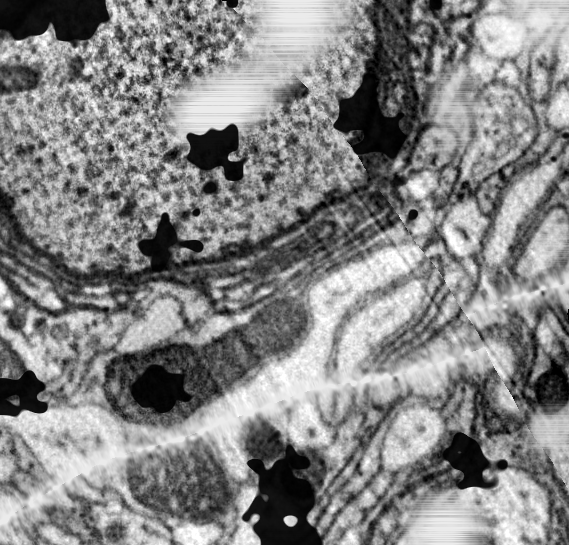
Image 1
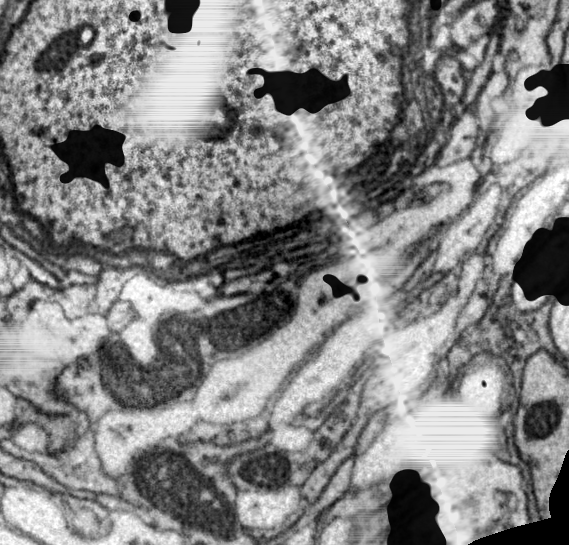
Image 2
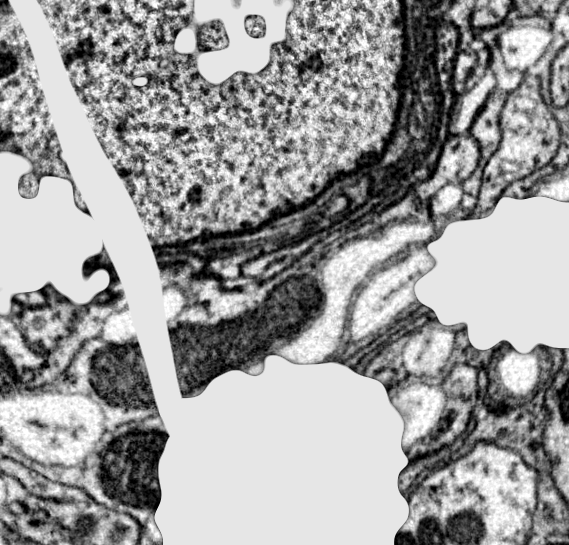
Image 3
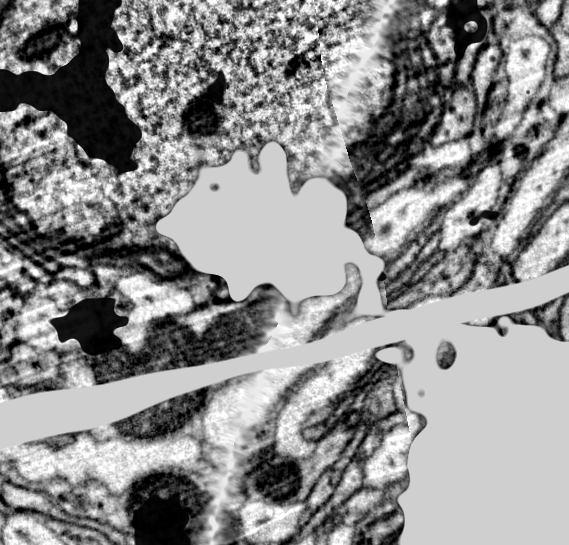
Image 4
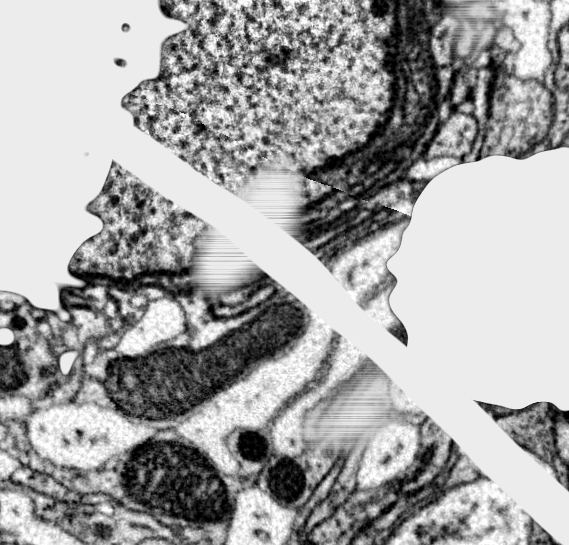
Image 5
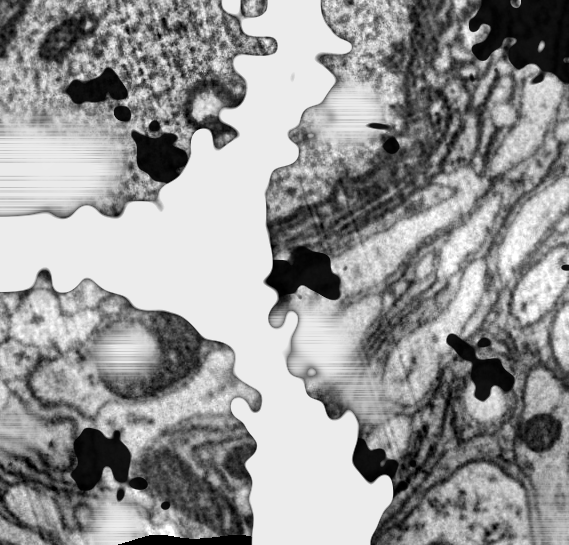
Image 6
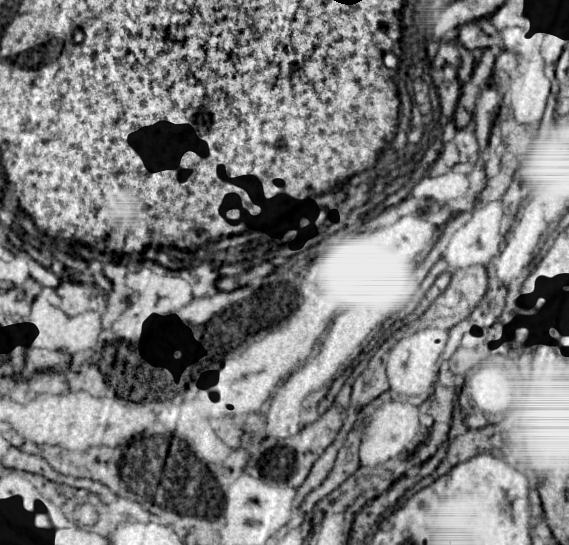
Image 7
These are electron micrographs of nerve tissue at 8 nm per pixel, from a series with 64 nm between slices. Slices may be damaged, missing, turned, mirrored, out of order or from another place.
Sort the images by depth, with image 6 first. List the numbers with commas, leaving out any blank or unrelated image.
6, 2, 4, 7, 5, 1, 3

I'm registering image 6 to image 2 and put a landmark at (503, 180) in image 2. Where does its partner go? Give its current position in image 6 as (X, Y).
(505, 188)

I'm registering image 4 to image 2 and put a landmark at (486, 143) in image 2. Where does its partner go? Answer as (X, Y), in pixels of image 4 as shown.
(484, 118)

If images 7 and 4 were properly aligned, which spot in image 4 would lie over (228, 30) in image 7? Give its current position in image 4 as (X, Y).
(224, 35)

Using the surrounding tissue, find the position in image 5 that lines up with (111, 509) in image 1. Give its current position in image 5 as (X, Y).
(100, 511)

